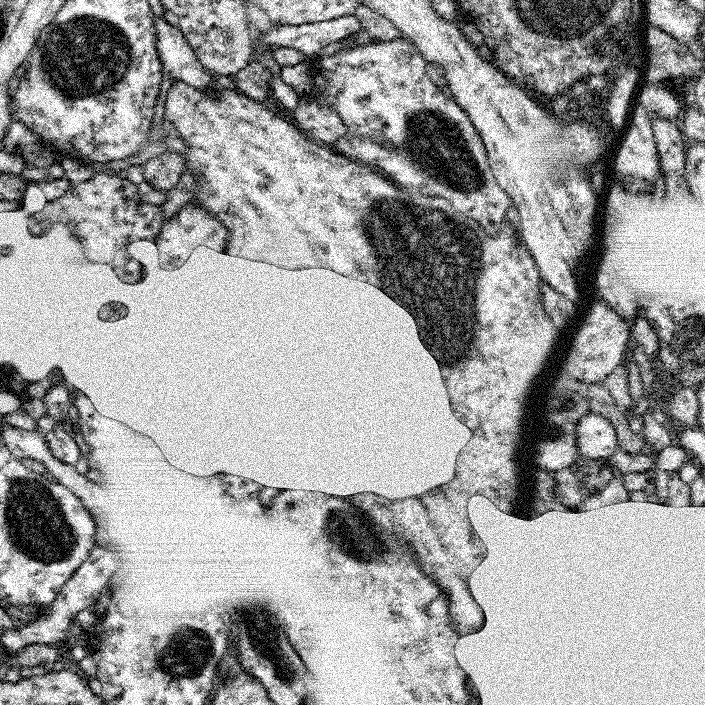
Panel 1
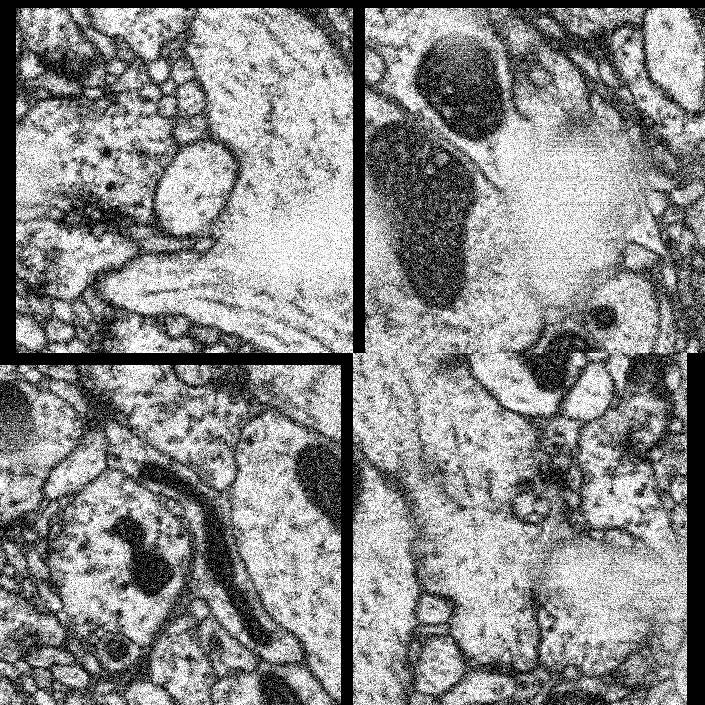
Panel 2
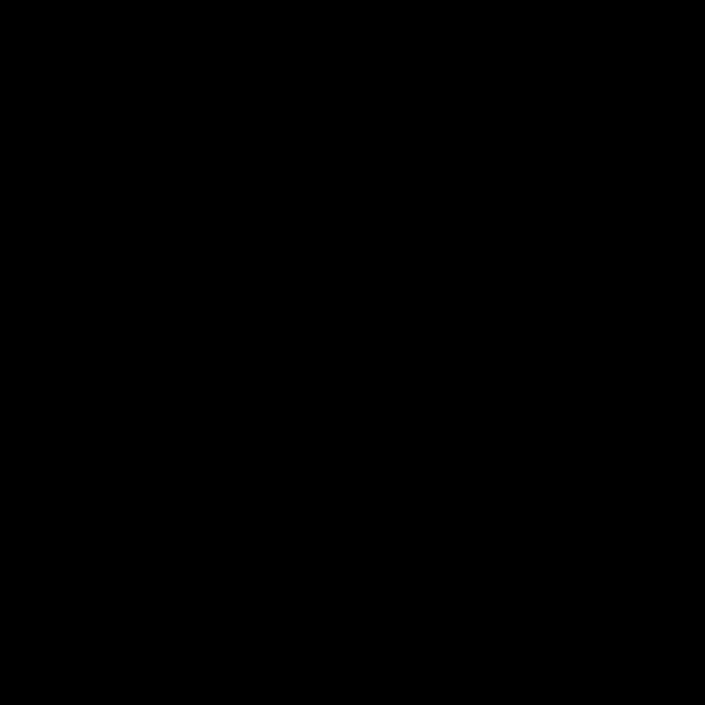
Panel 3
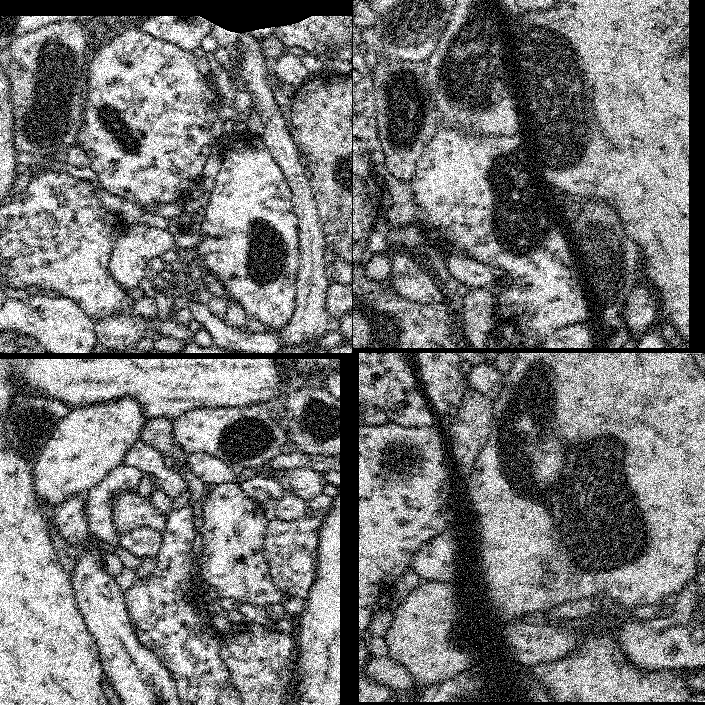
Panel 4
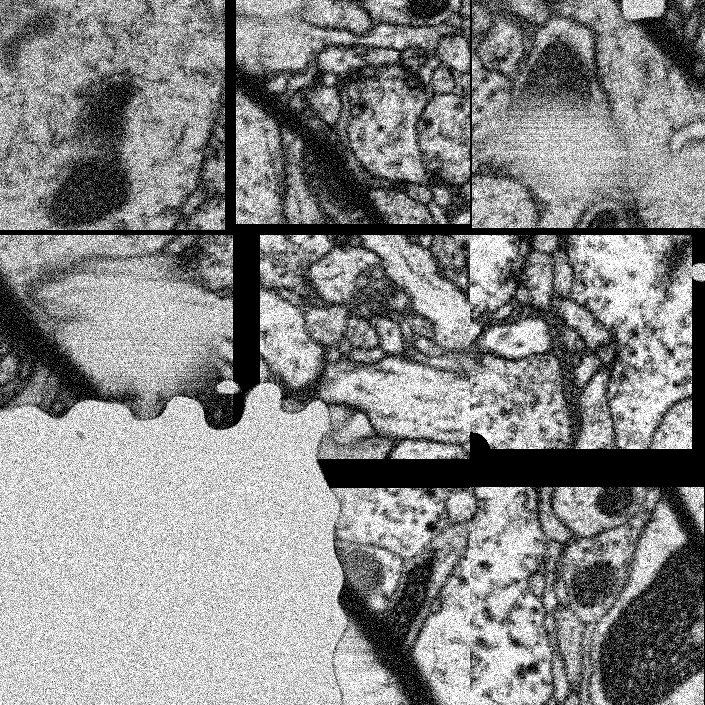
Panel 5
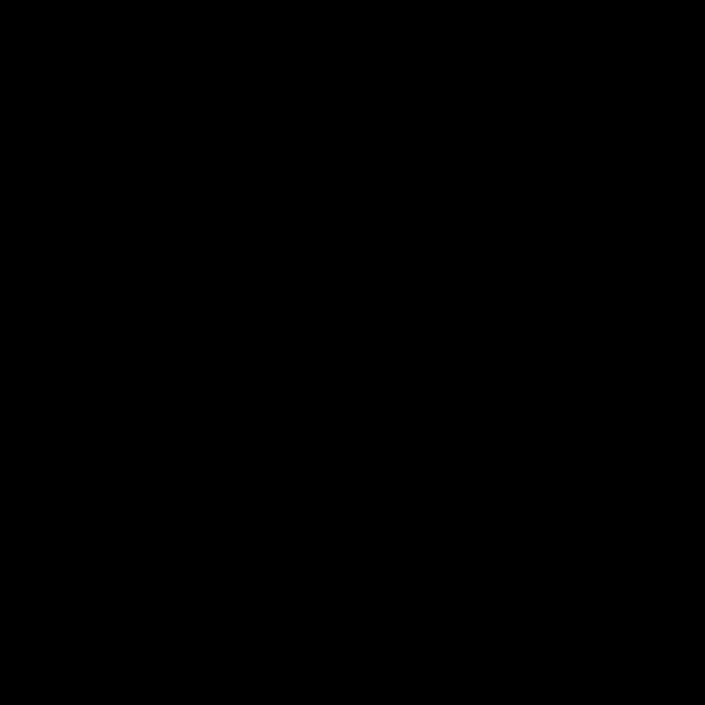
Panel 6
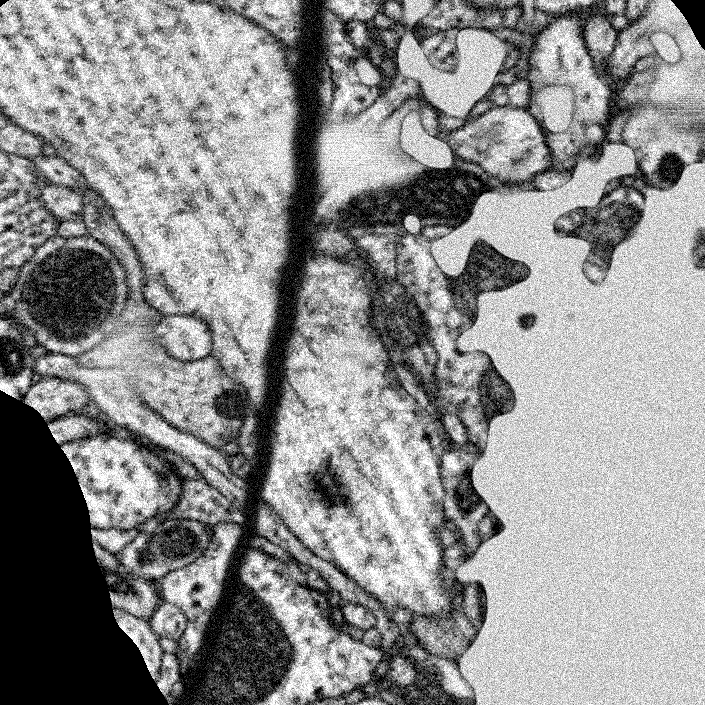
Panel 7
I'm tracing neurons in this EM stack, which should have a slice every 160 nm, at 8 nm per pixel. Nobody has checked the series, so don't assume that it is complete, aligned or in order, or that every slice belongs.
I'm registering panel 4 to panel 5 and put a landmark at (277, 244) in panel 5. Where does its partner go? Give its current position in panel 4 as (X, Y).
(51, 253)

